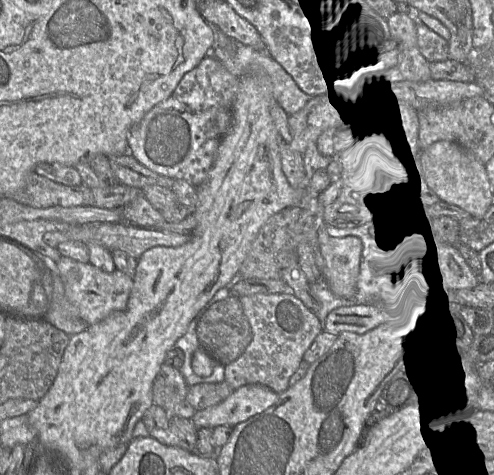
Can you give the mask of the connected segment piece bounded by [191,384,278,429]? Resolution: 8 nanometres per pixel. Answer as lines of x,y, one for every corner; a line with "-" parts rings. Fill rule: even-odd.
244,385
234,389
219,404
196,411
191,421
197,429
202,427
213,429
220,425
234,427
269,408
277,398
278,394
268,387

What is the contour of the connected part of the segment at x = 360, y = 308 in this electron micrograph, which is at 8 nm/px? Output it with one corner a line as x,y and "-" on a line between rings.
370,305
343,306
331,311
324,322
324,331
339,335
344,331
364,334
383,323
388,317

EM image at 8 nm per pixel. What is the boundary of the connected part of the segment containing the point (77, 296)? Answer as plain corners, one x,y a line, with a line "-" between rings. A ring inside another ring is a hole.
63,256
56,265
67,300
78,309
80,319
87,325
96,324
111,313
126,309
133,287
133,279
127,274
117,269
112,273
107,273
89,262
81,263

